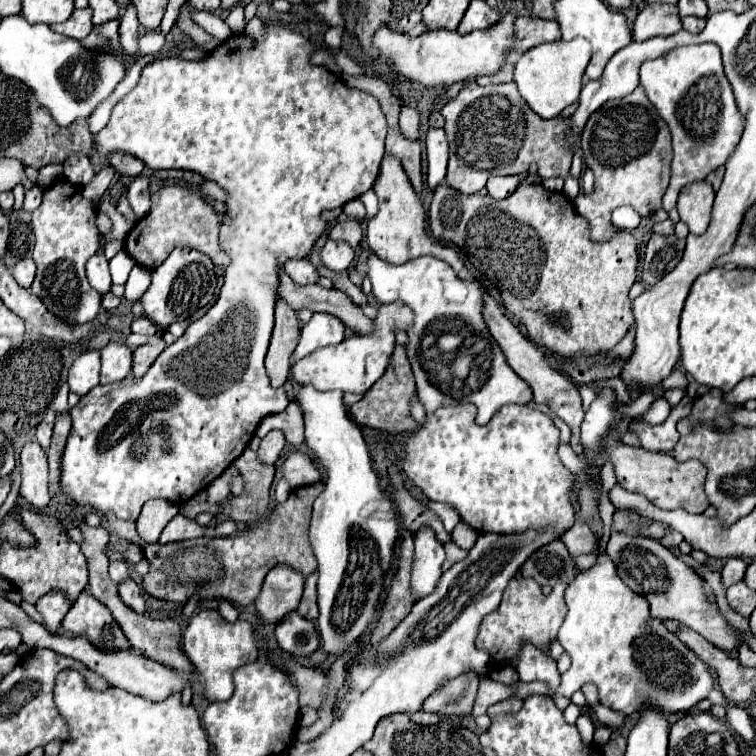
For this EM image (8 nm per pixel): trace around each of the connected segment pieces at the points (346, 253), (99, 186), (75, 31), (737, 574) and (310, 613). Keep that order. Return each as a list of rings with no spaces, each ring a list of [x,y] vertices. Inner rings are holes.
[[[328,240],[320,252],[320,260],[326,268],[334,272],[346,270],[354,260],[354,248],[350,248],[350,244],[344,244],[344,242]]]
[[[104,166],[104,168],[94,176],[94,180],[92,180],[88,186],[84,186],[84,196],[86,196],[88,200],[92,200],[92,198],[96,198],[96,196],[102,196],[102,194],[108,190],[110,180],[112,180],[114,174],[116,174],[114,168]]]
[[[84,8],[84,10],[74,10],[70,20],[62,22],[62,24],[52,24],[50,26],[54,32],[58,34],[64,34],[68,38],[76,38],[76,40],[82,40],[90,34],[92,30],[92,10],[90,8]]]
[[[728,558],[728,562],[724,564],[724,570],[722,570],[722,584],[728,588],[736,582],[740,582],[746,574],[746,568],[748,568],[748,562],[742,560],[742,558]]]
[[[318,572],[310,574],[306,578],[306,586],[304,586],[304,596],[300,600],[298,612],[308,618],[308,620],[316,620],[318,618],[318,606],[316,606],[316,580],[318,580]]]

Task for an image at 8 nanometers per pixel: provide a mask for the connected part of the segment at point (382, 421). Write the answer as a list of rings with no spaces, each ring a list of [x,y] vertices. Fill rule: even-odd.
[[[396,344],[390,364],[388,364],[386,372],[382,374],[382,378],[362,396],[360,402],[352,404],[348,412],[356,424],[366,424],[368,428],[390,432],[390,434],[406,434],[406,432],[414,432],[418,428],[418,422],[410,414],[410,402],[414,396],[416,396],[416,384],[414,384],[414,376],[410,370],[406,350],[404,350],[404,346]]]

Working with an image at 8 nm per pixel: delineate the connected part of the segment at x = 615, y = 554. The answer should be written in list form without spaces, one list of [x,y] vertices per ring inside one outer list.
[[[612,532],[606,552],[616,564],[618,576],[624,580],[624,584],[648,600],[652,618],[680,620],[688,628],[702,634],[714,646],[722,648],[728,654],[736,654],[740,640],[736,628],[730,626],[728,620],[720,614],[718,604],[710,602],[708,584],[704,582],[704,578],[698,572],[694,572],[694,568],[684,564],[672,550],[664,548],[654,538]]]

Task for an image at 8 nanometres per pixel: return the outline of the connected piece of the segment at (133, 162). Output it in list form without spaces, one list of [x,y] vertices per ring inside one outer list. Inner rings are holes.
[[[112,154],[108,158],[108,164],[114,166],[116,172],[122,176],[138,176],[144,170],[142,160],[138,160],[136,156],[126,156],[126,154]]]

